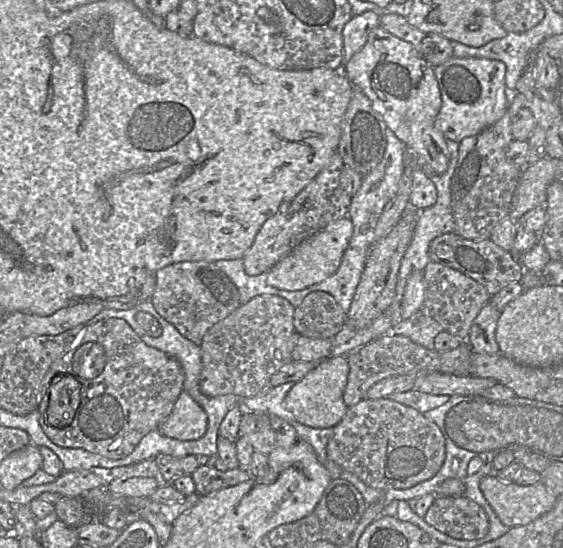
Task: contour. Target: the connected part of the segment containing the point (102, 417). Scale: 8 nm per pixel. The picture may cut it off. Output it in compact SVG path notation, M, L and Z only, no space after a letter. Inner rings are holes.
M107 318L101 321L98 321L97 323L93 325L89 325L86 327L84 332L79 337L78 342L63 356L61 356L59 359L57 359L49 368L47 371L43 382L42 382L42 388L41 388L41 400L39 402L39 405L37 407L37 410L39 413L42 413L44 417L39 419L40 425L47 435L47 437L56 445L60 447L65 448L82 448L84 450L87 450L94 454L99 454L103 457L109 458L109 459L122 459L127 457L130 453L133 452L133 450L136 448L140 440L149 432L152 430L155 430L158 428L158 426L169 416L171 413L174 404L179 397L180 393L183 390L185 376L183 373L183 369L180 365L180 363L173 357L169 356L165 352L156 349L154 347L151 347L147 345L145 342L142 341L142 339L137 335L137 333L132 329L132 327L123 319L119 318ZM59 374L70 374L73 376L80 384L80 404L77 408L76 414L74 416L73 421L63 427L63 428L56 428L48 424L46 420L46 410L49 403L49 395L50 395L50 385L52 384L52 379L54 376Z

